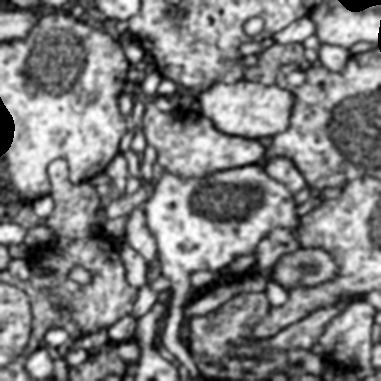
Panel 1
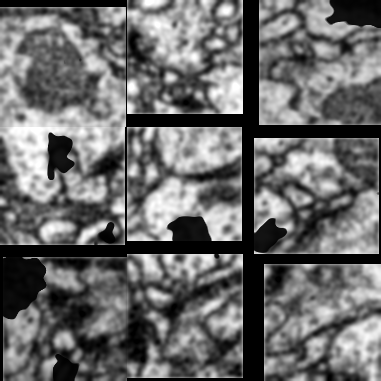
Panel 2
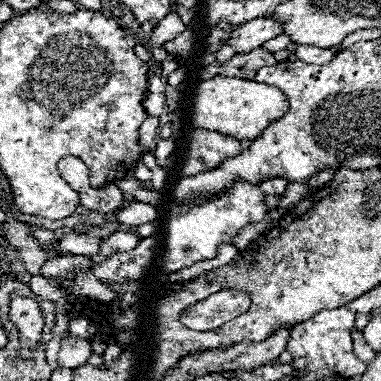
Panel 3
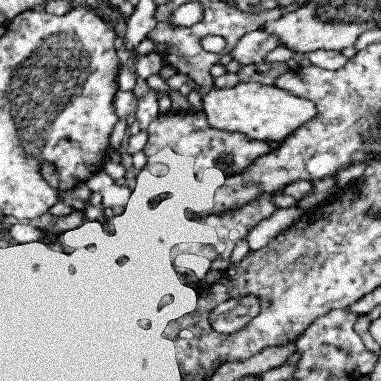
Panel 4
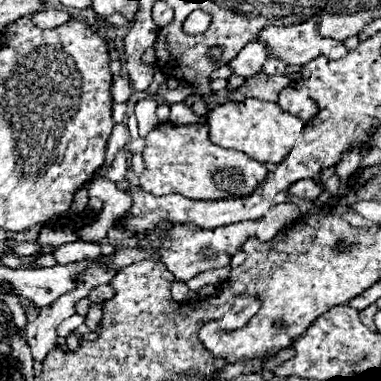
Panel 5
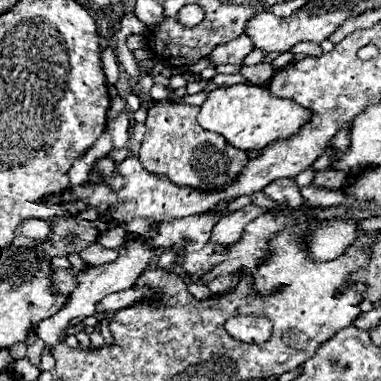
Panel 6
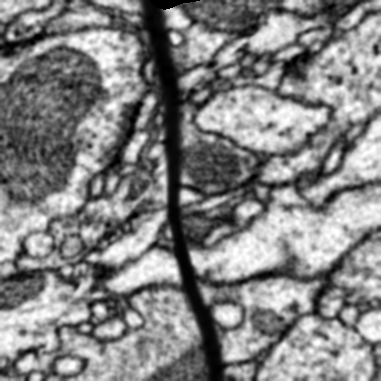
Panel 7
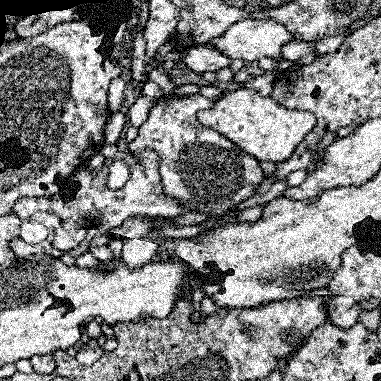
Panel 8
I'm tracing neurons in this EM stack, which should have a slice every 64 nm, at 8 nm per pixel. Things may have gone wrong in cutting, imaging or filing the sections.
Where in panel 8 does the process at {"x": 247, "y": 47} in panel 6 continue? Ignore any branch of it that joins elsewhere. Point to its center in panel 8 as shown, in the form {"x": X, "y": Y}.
{"x": 205, "y": 58}

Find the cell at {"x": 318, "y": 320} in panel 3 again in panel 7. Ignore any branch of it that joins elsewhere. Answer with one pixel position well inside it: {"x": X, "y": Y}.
{"x": 318, "y": 351}

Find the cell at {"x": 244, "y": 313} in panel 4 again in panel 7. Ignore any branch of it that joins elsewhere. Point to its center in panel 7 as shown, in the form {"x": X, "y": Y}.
{"x": 230, "y": 315}

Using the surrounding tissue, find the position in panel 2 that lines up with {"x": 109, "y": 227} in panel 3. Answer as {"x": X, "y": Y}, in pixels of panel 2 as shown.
{"x": 93, "y": 216}

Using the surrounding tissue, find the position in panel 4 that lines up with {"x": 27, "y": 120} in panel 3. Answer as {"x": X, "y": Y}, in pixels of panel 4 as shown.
{"x": 9, "y": 123}

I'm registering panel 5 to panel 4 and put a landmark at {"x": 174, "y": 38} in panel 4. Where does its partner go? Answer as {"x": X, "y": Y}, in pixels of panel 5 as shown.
{"x": 175, "y": 51}

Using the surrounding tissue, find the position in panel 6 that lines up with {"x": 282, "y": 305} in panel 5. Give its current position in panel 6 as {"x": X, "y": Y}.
{"x": 295, "y": 320}

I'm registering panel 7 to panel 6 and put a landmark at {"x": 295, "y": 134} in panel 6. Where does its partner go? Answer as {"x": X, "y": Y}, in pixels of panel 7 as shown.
{"x": 303, "y": 138}

